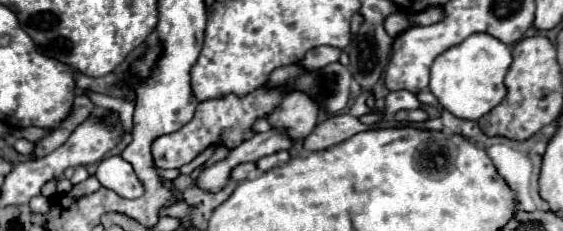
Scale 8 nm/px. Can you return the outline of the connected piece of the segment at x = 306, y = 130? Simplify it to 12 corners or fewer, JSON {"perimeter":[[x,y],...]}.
{"perimeter":[[302,90],[284,96],[268,122],[290,138],[314,130],[318,102]]}

